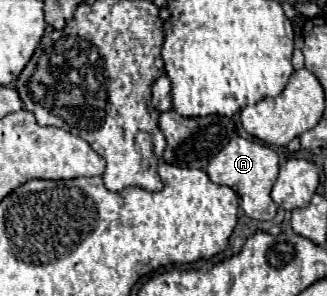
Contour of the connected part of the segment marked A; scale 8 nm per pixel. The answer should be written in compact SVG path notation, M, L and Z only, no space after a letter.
M234 137L208 165L208 177L216 185L226 185L234 189L240 197L240 207L250 219L272 221L276 217L276 203L270 197L270 191L278 177L278 155L270 146L260 141L250 141L244 137Z

